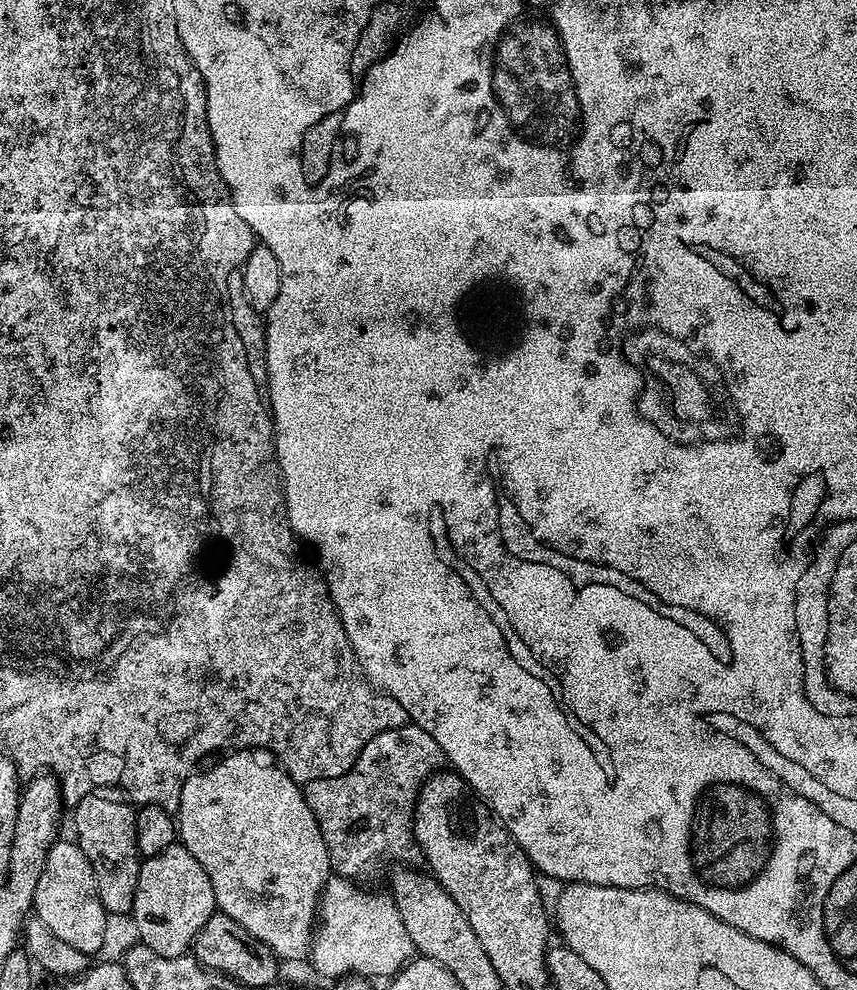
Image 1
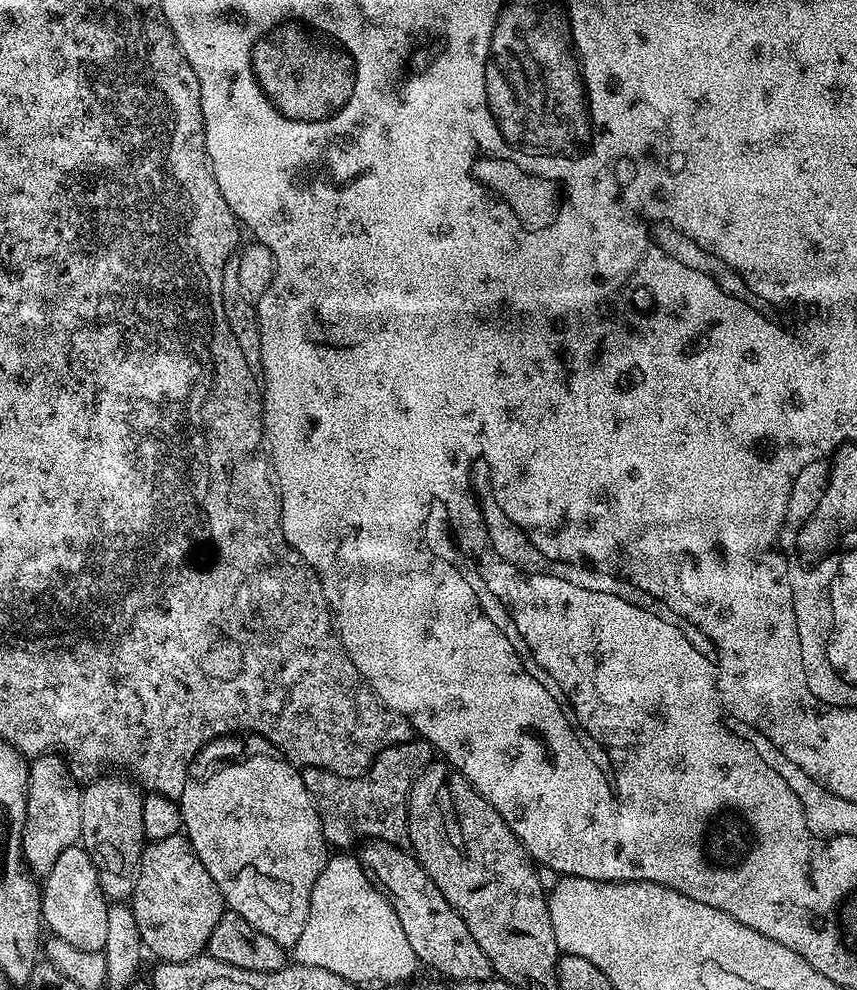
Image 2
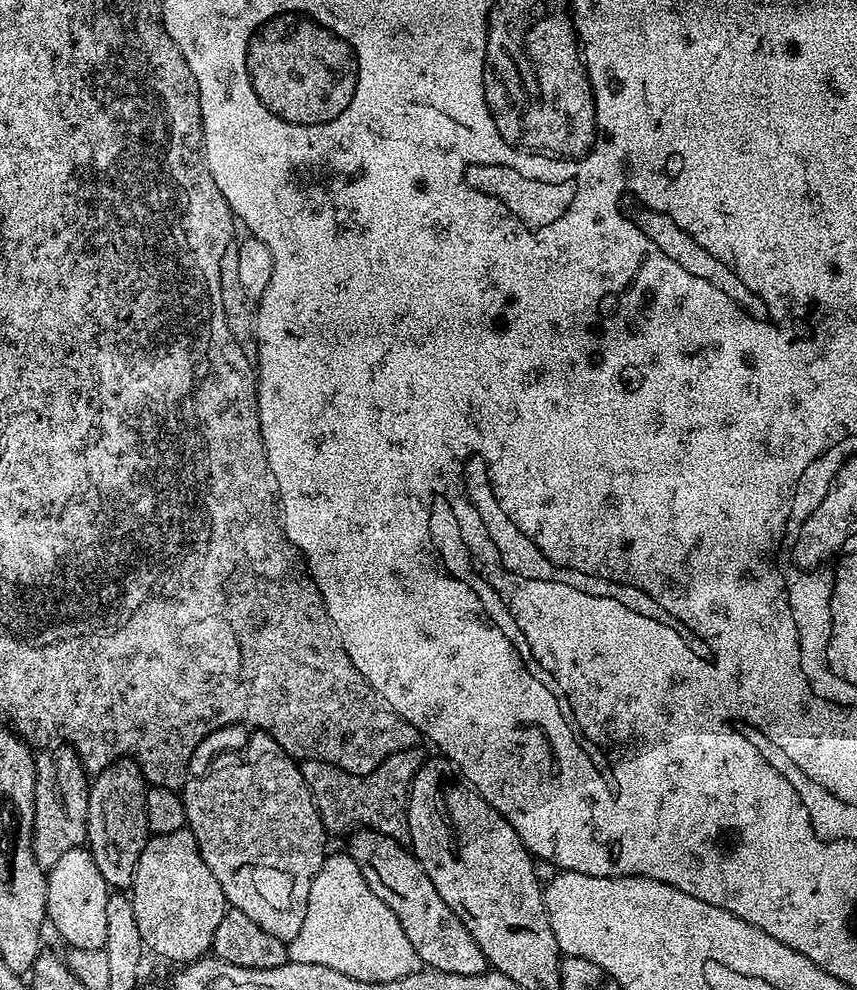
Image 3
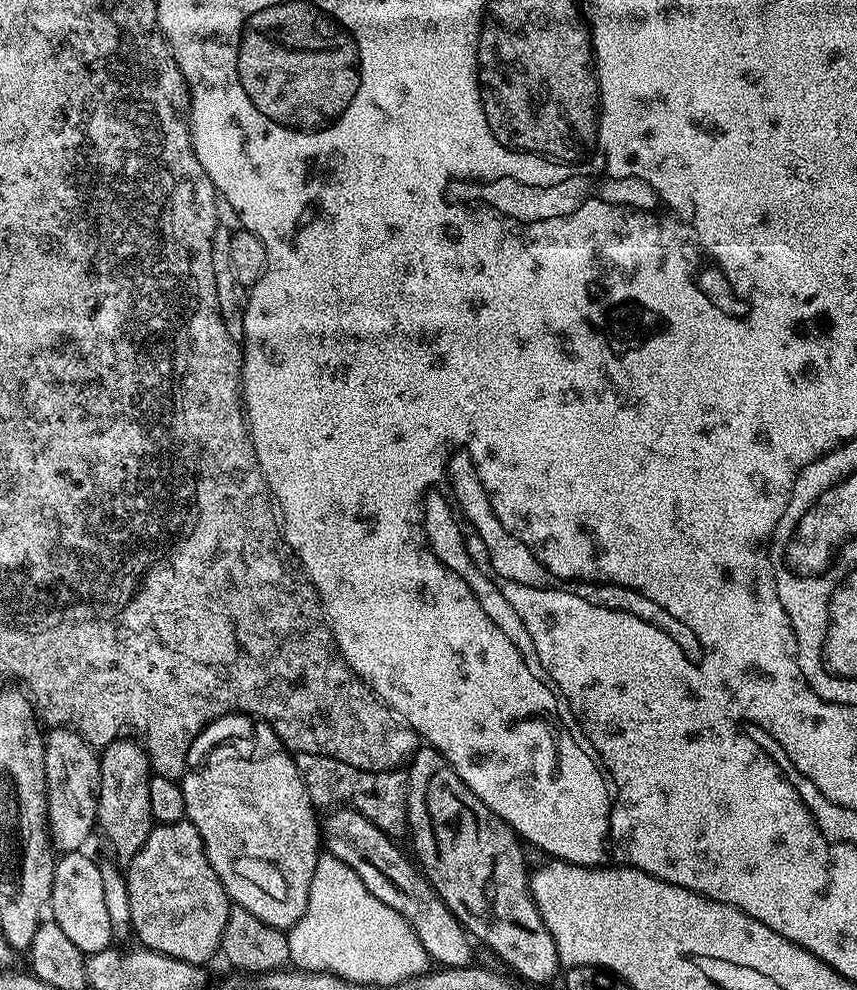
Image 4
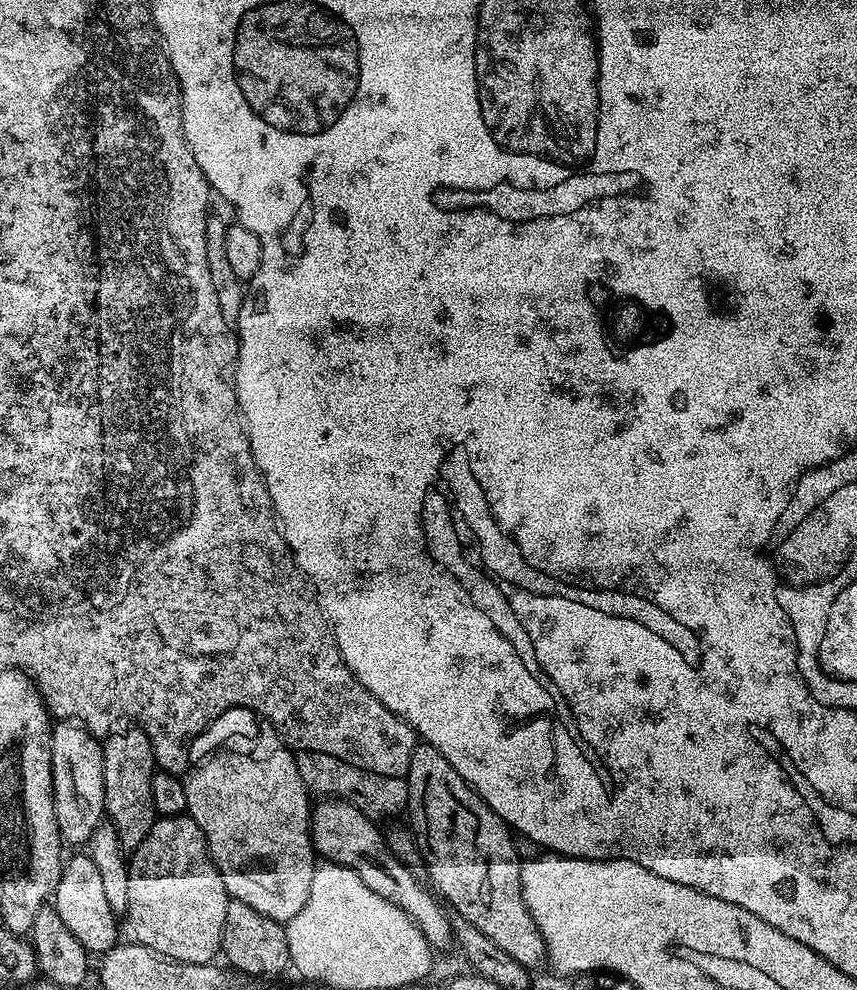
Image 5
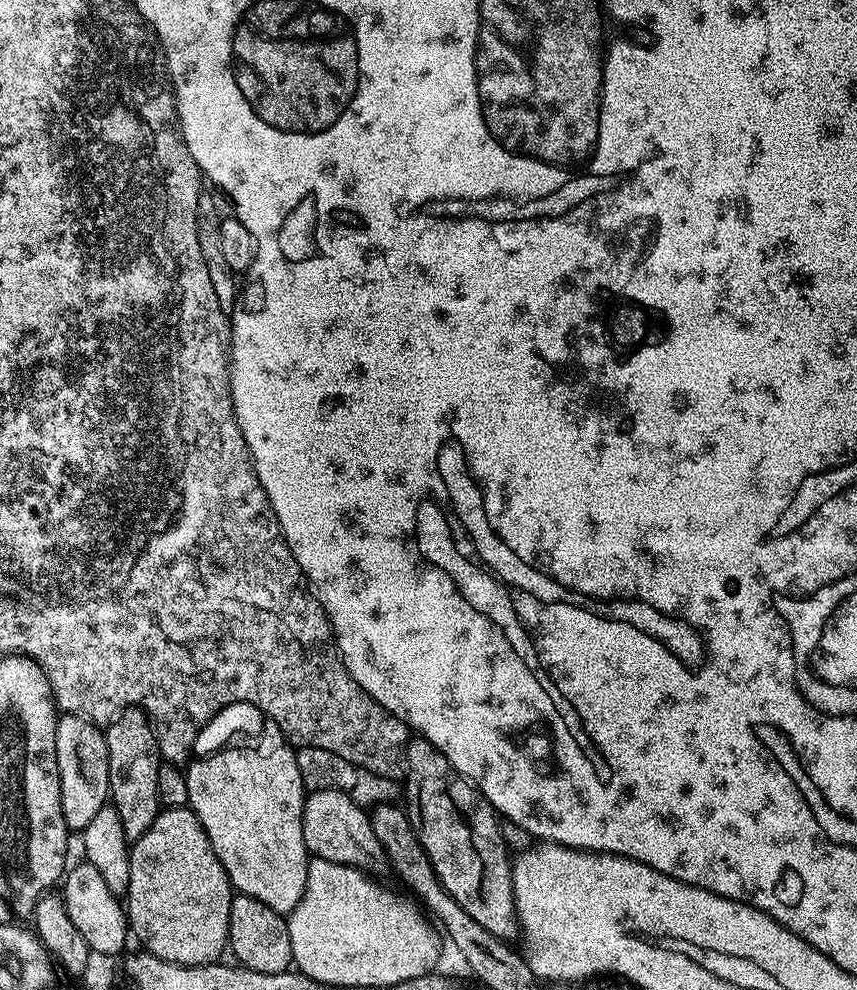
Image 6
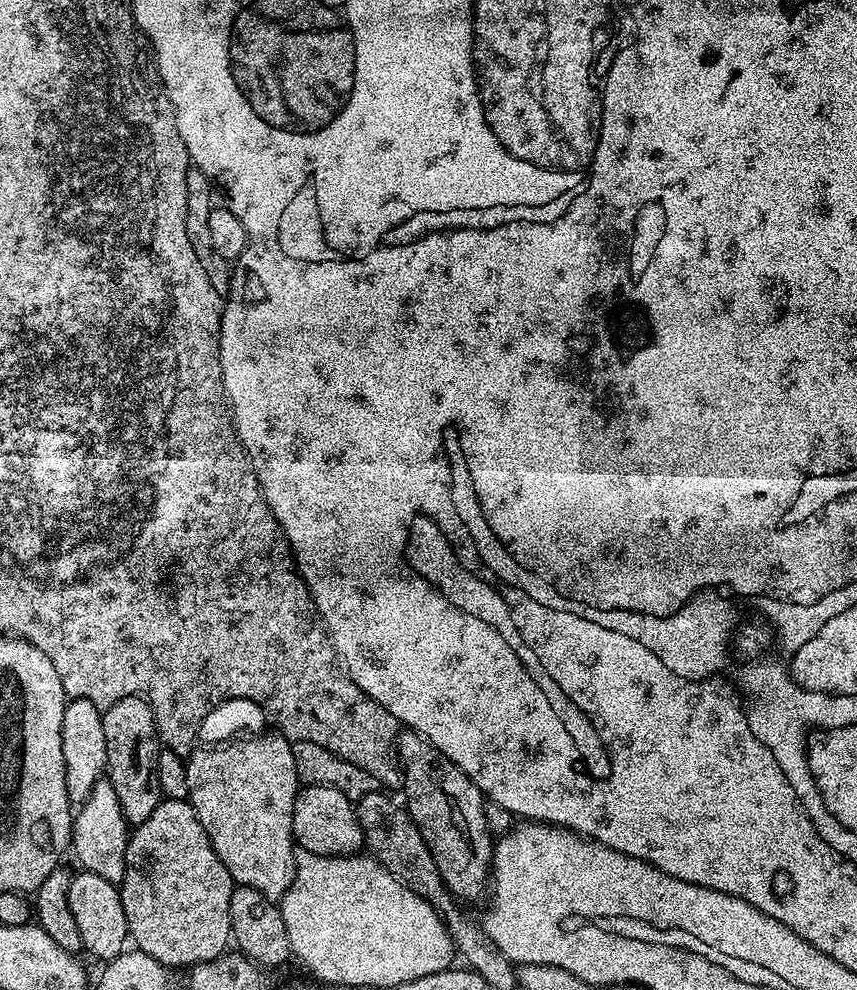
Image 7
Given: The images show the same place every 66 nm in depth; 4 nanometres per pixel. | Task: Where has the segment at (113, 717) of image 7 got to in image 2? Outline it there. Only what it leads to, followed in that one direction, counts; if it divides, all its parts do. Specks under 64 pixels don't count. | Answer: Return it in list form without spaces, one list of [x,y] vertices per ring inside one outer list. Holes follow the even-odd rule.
[[[116,774],[91,781],[80,793],[82,826],[79,843],[86,850],[90,862],[94,862],[105,897],[112,902],[128,902],[132,898],[140,859],[146,847],[142,830],[144,796],[131,779],[119,780],[112,775]]]

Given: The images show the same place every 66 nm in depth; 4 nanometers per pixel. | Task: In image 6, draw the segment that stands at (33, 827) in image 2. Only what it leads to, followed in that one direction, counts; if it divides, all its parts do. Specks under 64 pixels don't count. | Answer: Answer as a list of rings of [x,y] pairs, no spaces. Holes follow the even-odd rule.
[[[61,715],[56,722],[56,753],[64,821],[68,823],[69,829],[82,830],[90,826],[94,814],[98,814],[98,810],[110,800],[110,758],[101,725],[92,723],[87,716]]]

